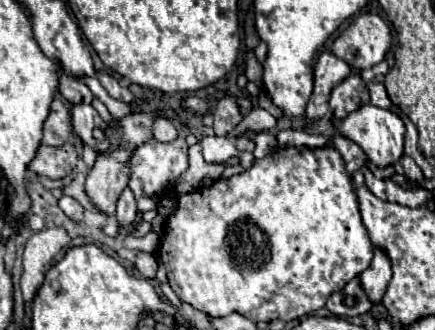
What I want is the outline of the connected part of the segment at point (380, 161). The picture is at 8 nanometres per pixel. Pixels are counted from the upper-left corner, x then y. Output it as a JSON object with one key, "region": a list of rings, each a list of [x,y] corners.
{"region":[[[364,104],[358,110],[350,112],[344,122],[342,122],[342,134],[356,142],[368,156],[368,160],[380,168],[398,162],[398,158],[402,156],[402,144],[404,144],[404,122],[400,120],[398,114],[394,114],[392,110],[374,106],[374,104]]]}

